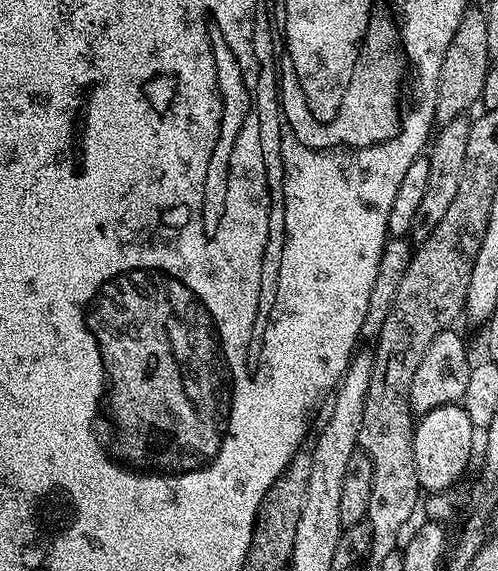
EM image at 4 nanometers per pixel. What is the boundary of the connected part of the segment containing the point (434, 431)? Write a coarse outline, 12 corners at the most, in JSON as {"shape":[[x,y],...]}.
{"shape":[[455,403],[419,416],[414,479],[425,492],[461,482],[474,428]]}

